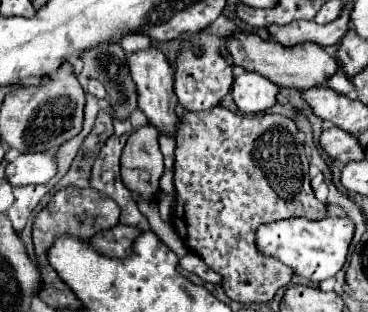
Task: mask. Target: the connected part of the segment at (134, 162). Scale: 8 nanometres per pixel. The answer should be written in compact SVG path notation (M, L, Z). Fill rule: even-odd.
M142 126L130 134L122 150L120 176L124 186L136 196L148 202L156 200L158 180L164 172L162 152L158 148L158 134L154 126Z

